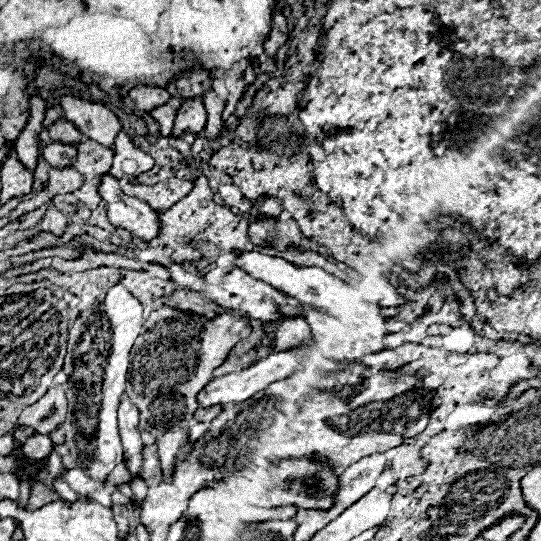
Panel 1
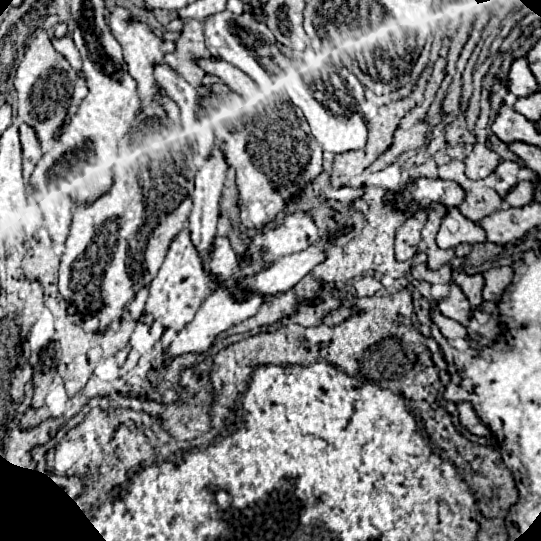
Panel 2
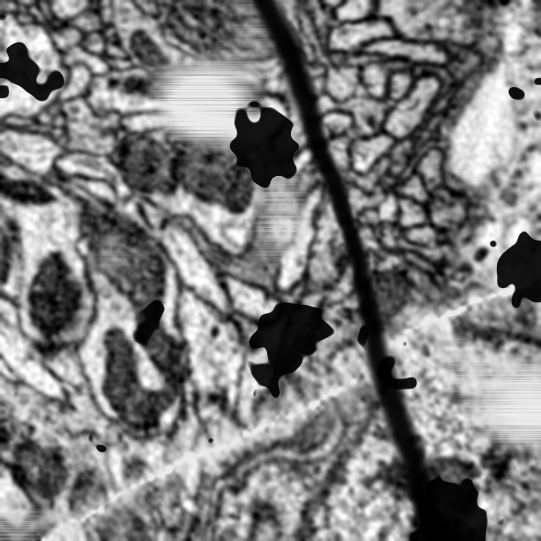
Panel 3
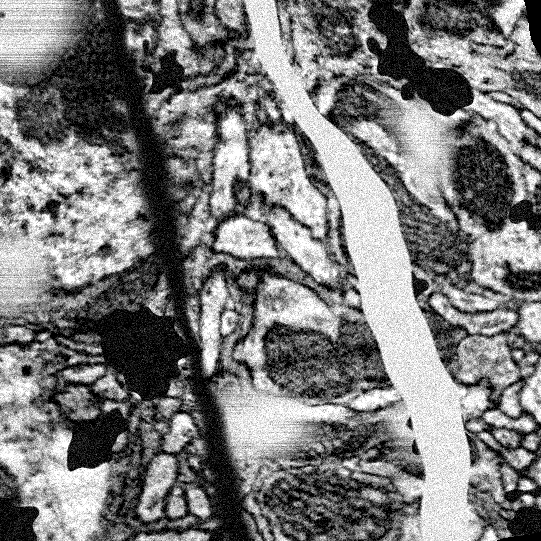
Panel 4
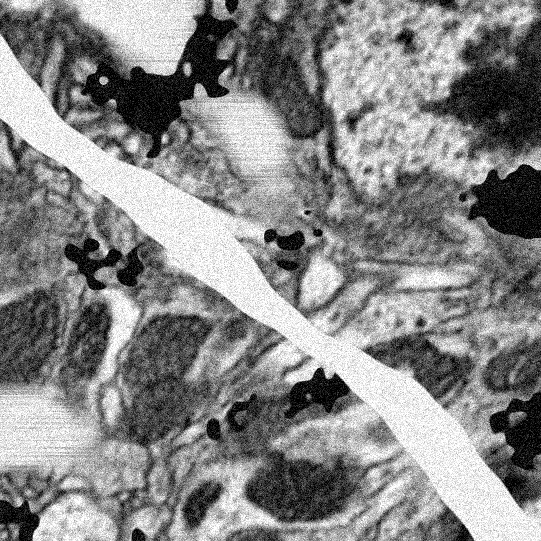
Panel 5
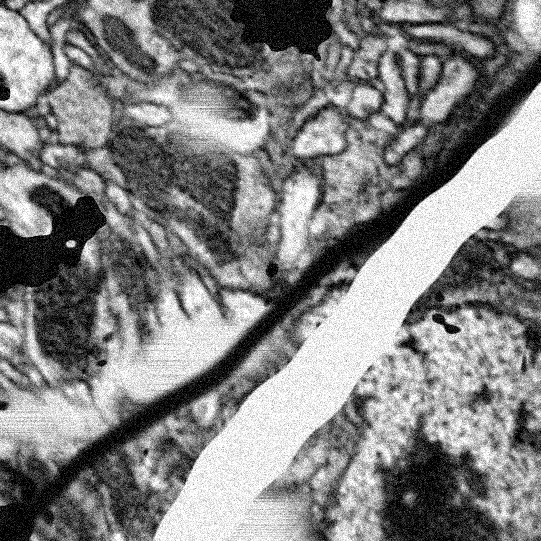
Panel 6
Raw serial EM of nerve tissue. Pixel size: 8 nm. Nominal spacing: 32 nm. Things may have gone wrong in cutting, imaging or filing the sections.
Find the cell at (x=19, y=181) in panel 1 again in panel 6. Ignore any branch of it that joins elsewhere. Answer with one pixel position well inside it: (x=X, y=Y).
(x=415, y=10)

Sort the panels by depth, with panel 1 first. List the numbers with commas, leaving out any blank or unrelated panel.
1, 2, 3, 4, 5, 6

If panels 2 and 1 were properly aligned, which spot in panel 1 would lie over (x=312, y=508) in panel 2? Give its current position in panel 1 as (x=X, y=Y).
(x=440, y=104)

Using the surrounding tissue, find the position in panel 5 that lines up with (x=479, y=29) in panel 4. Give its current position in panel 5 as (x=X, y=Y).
(x=439, y=537)

